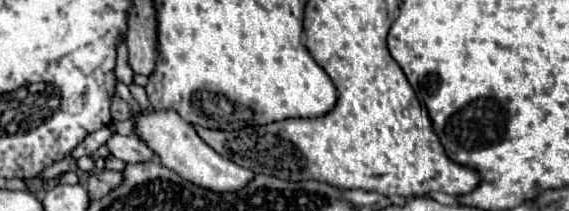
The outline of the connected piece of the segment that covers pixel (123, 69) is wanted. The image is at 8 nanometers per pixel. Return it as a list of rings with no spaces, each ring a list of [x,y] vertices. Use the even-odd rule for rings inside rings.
[[[120,42],[118,46],[118,64],[116,64],[116,76],[120,82],[124,82],[126,86],[130,86],[134,82],[134,72],[128,64],[128,48]]]

